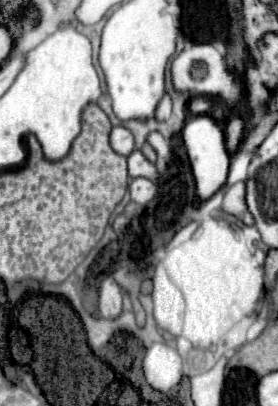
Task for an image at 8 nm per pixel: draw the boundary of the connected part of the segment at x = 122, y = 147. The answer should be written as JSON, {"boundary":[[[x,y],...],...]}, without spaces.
{"boundary":[[[116,126],[110,132],[110,146],[112,146],[114,152],[118,152],[122,156],[128,156],[134,150],[134,136],[130,134],[130,130],[126,130],[122,126]]]}

